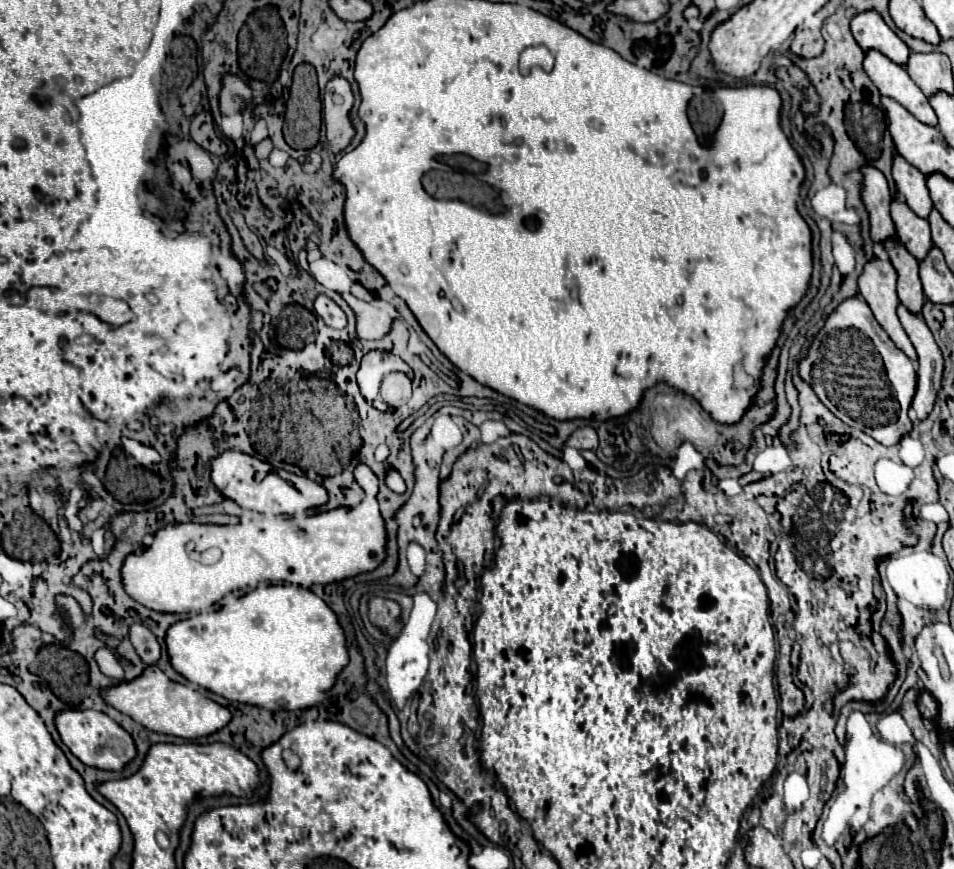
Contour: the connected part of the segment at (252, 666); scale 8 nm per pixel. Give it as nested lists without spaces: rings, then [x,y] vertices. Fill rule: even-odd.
[[[292,584],[256,588],[236,598],[224,610],[180,620],[170,626],[166,644],[172,666],[192,684],[198,684],[226,700],[244,704],[248,702],[266,710],[300,712],[312,706],[320,706],[326,692],[334,686],[334,682],[350,662],[346,636],[338,622],[338,616],[314,592],[296,588]]]

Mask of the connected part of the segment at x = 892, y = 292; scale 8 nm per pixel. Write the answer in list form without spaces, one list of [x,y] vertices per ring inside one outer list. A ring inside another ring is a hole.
[[[870,260],[864,266],[862,276],[858,278],[858,286],[860,286],[860,294],[864,296],[864,300],[870,304],[874,318],[878,320],[878,324],[886,330],[886,334],[892,338],[892,342],[910,358],[916,360],[916,350],[912,346],[912,342],[908,340],[896,308],[900,304],[898,294],[896,294],[896,270],[890,262],[882,262],[882,260]]]

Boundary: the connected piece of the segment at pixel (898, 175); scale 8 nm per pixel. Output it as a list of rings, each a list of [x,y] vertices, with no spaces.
[[[898,154],[894,156],[892,176],[896,180],[898,192],[904,196],[904,202],[910,206],[910,210],[920,218],[928,218],[934,204],[932,204],[928,188],[926,188],[926,176],[922,172],[918,172],[918,168],[914,168],[906,160],[902,160],[902,156],[898,156]]]

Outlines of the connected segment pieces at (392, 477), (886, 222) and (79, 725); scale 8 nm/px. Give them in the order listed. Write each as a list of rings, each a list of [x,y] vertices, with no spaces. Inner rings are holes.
[[[388,472],[388,476],[386,476],[386,486],[390,488],[390,490],[394,490],[396,494],[404,494],[406,492],[406,484],[404,484],[404,480],[400,478],[400,474],[398,472]]]
[[[866,168],[866,184],[864,184],[864,204],[870,212],[870,236],[874,242],[882,244],[896,236],[894,222],[890,218],[890,188],[882,172],[876,168]]]
[[[78,710],[60,712],[56,716],[56,728],[60,732],[62,742],[86,766],[120,772],[136,758],[136,744],[132,736],[102,712],[78,712]]]

